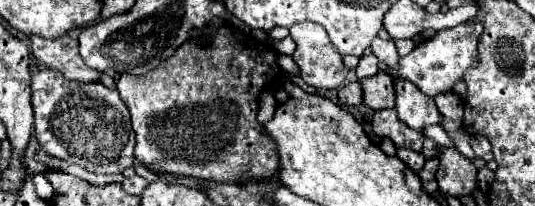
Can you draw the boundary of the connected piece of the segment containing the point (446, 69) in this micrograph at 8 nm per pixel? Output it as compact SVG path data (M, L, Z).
M478 20L462 22L454 28L440 30L432 38L422 40L408 56L400 60L400 64L394 68L396 78L406 78L414 82L422 92L428 96L438 96L454 90L454 84L458 80L464 80L464 72L470 68L476 68L478 64L478 36L482 36L484 26Z

